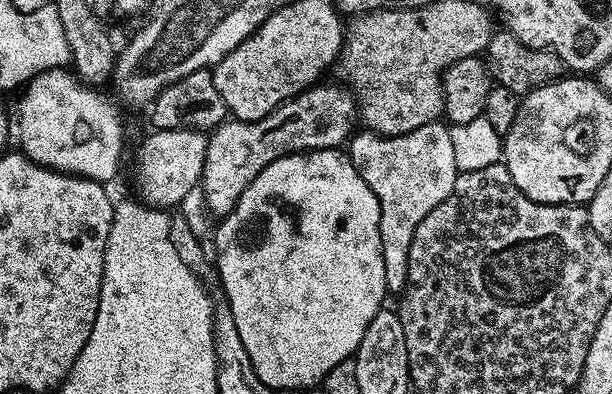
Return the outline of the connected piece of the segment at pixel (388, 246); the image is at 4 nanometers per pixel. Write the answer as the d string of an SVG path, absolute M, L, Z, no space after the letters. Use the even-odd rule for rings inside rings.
M442 123L416 127L416 131L395 137L361 132L355 132L349 138L348 156L380 203L380 247L384 255L386 291L387 294L398 295L406 287L408 251L412 247L416 227L420 227L424 215L428 215L432 207L448 199L458 178L452 135Z

